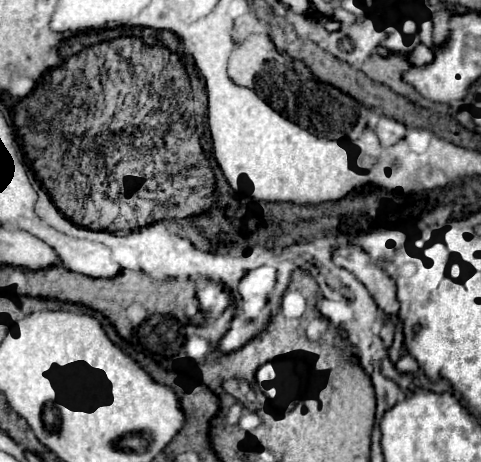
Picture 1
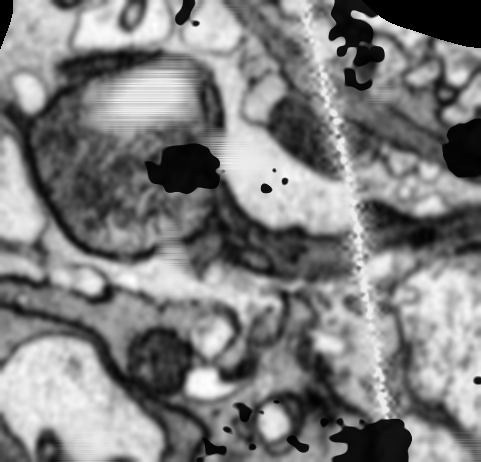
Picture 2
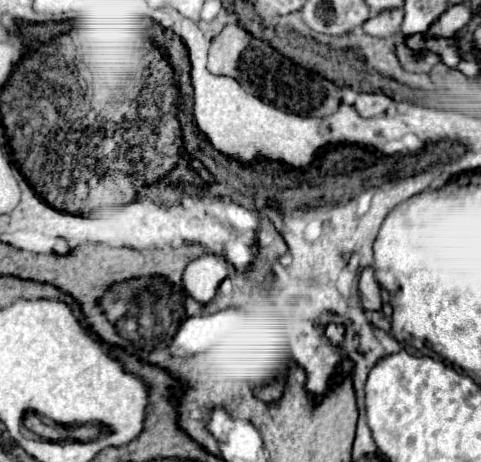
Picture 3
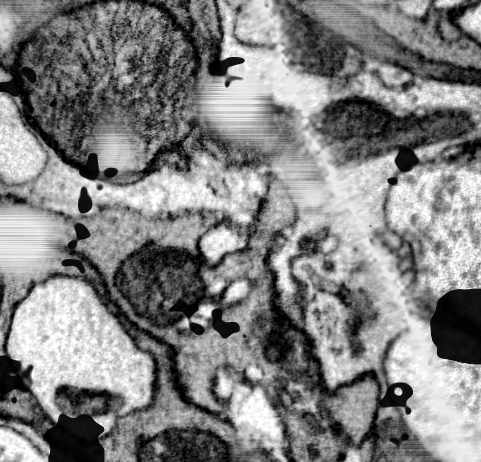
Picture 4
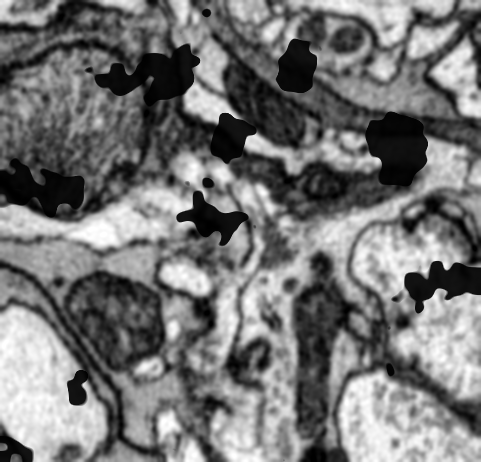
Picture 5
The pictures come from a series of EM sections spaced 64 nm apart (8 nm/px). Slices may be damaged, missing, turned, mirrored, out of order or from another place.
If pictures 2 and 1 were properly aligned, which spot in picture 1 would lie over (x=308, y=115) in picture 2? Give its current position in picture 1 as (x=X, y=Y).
(x=290, y=76)

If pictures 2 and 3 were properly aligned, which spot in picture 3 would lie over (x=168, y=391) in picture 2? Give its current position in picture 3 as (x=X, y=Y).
(x=159, y=344)

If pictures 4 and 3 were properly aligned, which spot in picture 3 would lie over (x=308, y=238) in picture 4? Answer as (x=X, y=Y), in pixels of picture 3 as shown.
(x=291, y=265)

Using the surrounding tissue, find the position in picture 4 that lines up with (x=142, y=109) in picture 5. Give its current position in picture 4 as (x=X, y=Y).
(x=187, y=74)

